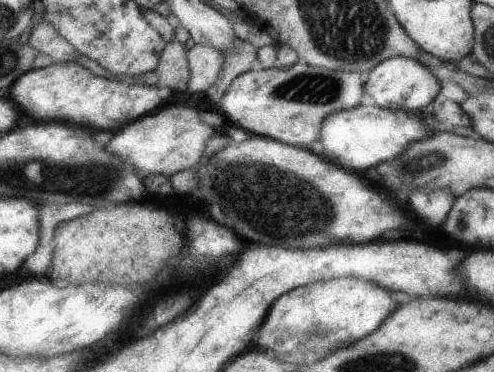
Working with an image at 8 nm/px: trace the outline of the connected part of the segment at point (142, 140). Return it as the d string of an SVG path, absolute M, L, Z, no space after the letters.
M162 103L152 113L117 129L117 134L102 148L107 153L129 162L135 170L144 175L161 174L170 177L176 172L195 167L204 154L210 136L216 130L197 119L198 110L179 104Z

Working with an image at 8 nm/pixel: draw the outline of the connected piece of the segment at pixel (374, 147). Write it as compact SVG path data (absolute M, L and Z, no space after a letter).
M357 105L349 110L331 112L321 122L314 151L327 162L355 172L371 169L379 162L387 162L403 154L409 142L415 142L423 136L429 136L424 122L417 118L421 111L405 112L404 110L387 110L377 105L366 107Z

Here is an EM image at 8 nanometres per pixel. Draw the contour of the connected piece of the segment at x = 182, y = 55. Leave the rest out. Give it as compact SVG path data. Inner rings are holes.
M175 39L165 43L154 72L159 78L155 83L158 88L167 87L171 92L186 91L189 72L185 45Z

